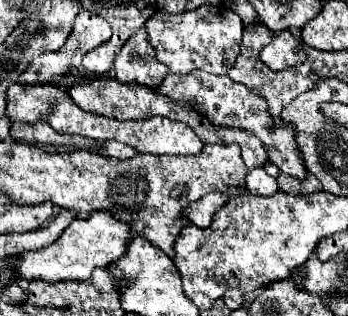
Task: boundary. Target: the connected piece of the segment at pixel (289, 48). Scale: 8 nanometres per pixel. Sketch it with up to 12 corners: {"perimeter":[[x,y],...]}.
{"perimeter":[[280,31],[260,61],[282,71],[306,61],[298,33]]}

